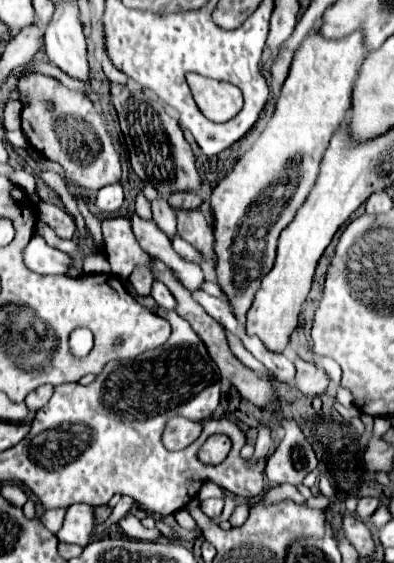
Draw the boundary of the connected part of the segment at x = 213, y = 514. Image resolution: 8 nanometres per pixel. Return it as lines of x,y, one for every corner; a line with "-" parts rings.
219,498
203,500
203,502
201,502
201,510
203,510
209,518
217,518
217,516
221,516
221,512
223,512
223,500
219,500

